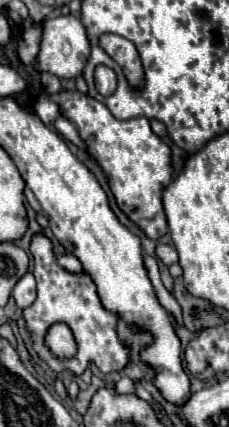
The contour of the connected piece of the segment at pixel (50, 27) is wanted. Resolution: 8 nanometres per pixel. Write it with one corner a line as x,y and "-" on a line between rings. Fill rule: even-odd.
75,16
45,20
39,66
59,78
77,78
83,74
91,52
87,30

